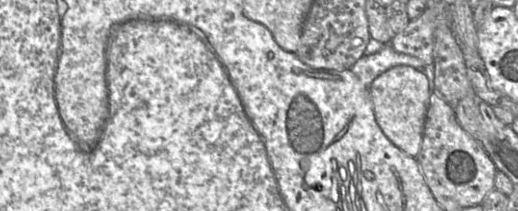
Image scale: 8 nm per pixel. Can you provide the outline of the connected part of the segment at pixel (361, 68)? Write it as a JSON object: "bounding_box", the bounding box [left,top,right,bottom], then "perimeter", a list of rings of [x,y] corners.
{"bounding_box":[349,44,424,88],"perimeter":[[[390,44],[372,55],[364,55],[349,69],[367,88],[383,72],[399,65],[407,65],[424,71],[424,63],[413,56],[396,52]]]}

